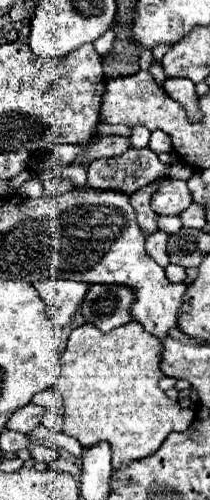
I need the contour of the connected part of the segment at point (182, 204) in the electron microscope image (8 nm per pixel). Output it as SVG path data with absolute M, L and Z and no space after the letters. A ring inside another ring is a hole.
M166 179L152 195L152 209L158 215L178 215L186 211L190 203L192 203L192 193L186 181Z

